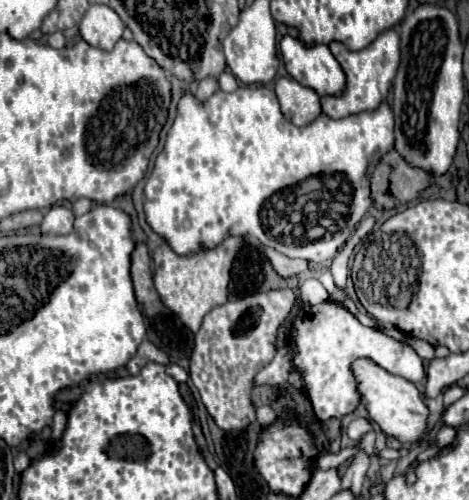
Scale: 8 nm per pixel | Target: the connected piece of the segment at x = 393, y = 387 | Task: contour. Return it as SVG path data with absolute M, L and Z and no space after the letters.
M366 357L354 359L350 369L352 369L354 381L356 381L356 389L366 405L368 417L372 421L376 421L386 435L396 437L402 443L412 443L424 433L428 407L426 407L422 395L418 393L418 389L414 387L414 383L410 383L404 377L388 373L386 369L378 367L372 359L366 359Z

